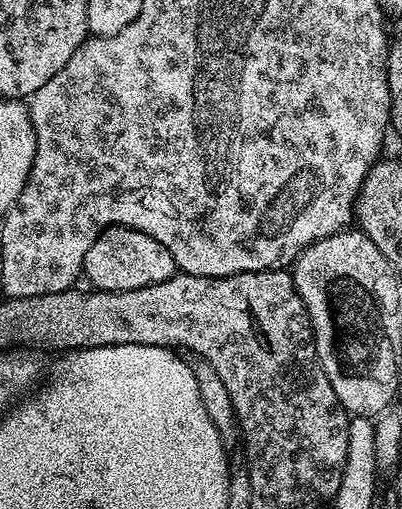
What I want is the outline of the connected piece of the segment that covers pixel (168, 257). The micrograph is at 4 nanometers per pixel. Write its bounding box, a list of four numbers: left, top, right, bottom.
[82,226,177,290]

